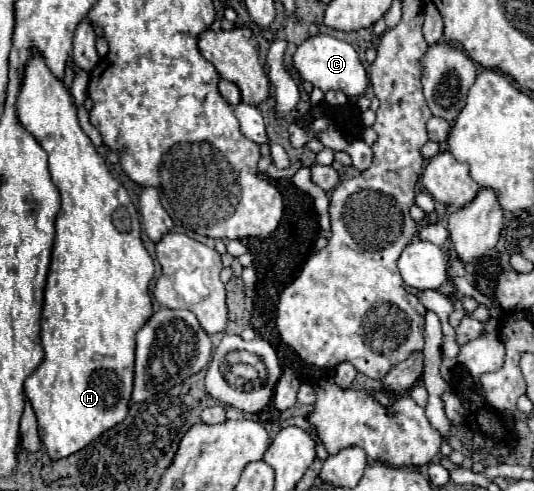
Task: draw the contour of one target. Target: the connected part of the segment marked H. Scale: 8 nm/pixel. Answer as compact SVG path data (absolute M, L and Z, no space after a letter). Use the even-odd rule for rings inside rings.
M35 54L27 60L27 68L23 74L23 84L17 96L17 120L21 124L21 128L25 132L29 132L39 144L41 148L49 154L49 170L51 170L51 178L55 182L55 186L59 188L61 194L61 210L57 214L55 220L55 244L53 244L53 254L51 254L51 268L49 268L49 276L47 276L47 286L45 286L45 302L43 302L43 318L41 318L41 344L45 350L45 360L43 364L25 380L25 396L29 398L37 422L39 422L39 436L43 442L43 448L47 448L47 454L53 460L65 458L69 454L75 454L77 450L85 448L91 440L95 440L99 434L103 434L107 428L119 424L129 410L129 396L131 396L131 388L133 388L133 360L135 360L135 334L137 330L149 320L149 316L153 314L153 300L149 296L149 284L153 280L155 274L155 264L153 258L149 256L149 252L145 250L143 242L141 242L141 226L139 226L139 216L137 210L131 202L131 196L127 194L125 186L115 180L111 176L111 172L107 170L105 160L99 156L97 148L93 146L93 142L89 140L89 136L79 128L77 122L77 108L73 104L71 92L69 88L63 84L63 80L55 80L55 74L47 68L47 64L43 64L43 56Z

